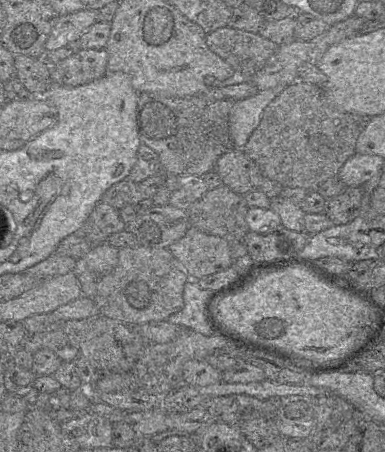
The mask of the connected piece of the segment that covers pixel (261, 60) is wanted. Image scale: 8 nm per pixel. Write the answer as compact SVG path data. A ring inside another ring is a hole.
M230 26L219 28L206 36L208 48L235 71L251 74L260 71L274 56L279 45L262 37Z

